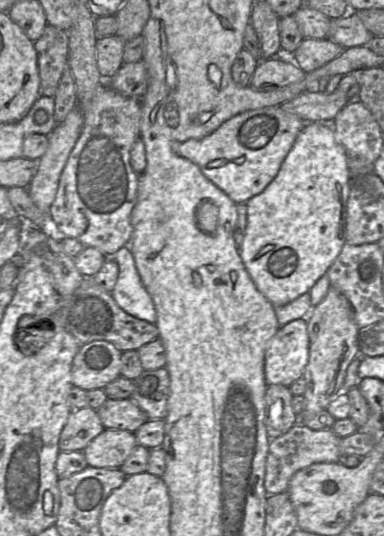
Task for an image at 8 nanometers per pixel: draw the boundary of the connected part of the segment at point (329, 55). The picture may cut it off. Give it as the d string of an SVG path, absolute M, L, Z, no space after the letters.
M305 38L290 58L305 73L309 73L331 62L344 50L330 39Z

